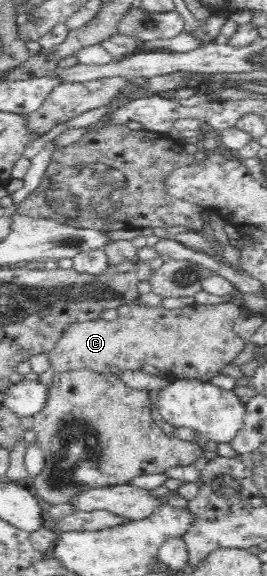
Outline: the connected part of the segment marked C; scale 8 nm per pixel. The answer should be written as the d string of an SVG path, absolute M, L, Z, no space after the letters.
M229 301L223 304L197 304L185 308L164 308L157 306L123 305L118 308L118 317L107 321L102 318L73 322L66 325L56 346L47 353L52 369L57 373L81 368L91 368L101 373L119 375L126 369L141 369L144 364L152 364L159 373L172 372L177 379L186 377L200 380L210 380L220 374L227 365L231 364L236 356L242 352L245 340L235 333L234 321L245 312L241 303Z

